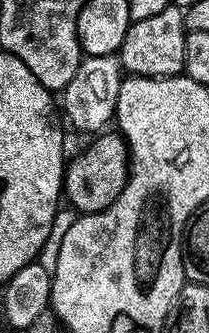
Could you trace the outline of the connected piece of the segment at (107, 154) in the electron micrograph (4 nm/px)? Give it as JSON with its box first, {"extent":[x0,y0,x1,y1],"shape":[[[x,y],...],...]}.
{"extent":[62,130,128,215],"shape":[[[103,130],[91,139],[94,140],[75,159],[73,156],[67,162],[62,180],[65,202],[74,211],[84,215],[108,209],[108,205],[112,205],[116,197],[120,197],[128,174],[126,143],[117,130]]]}

